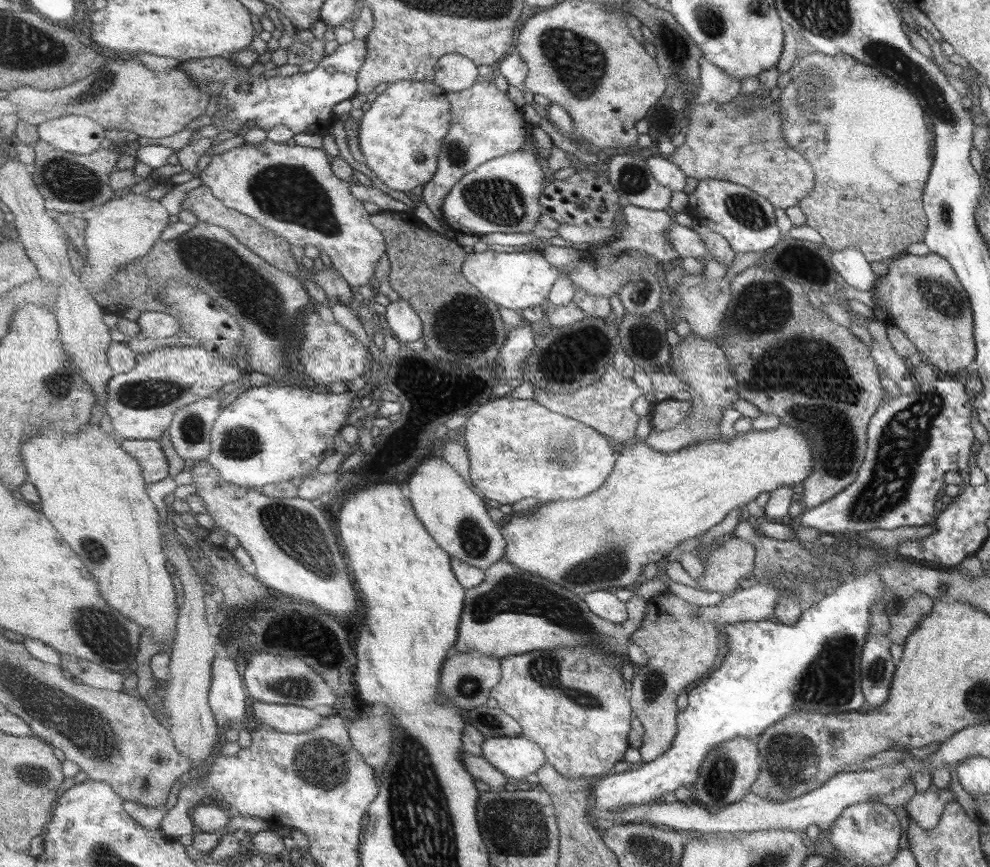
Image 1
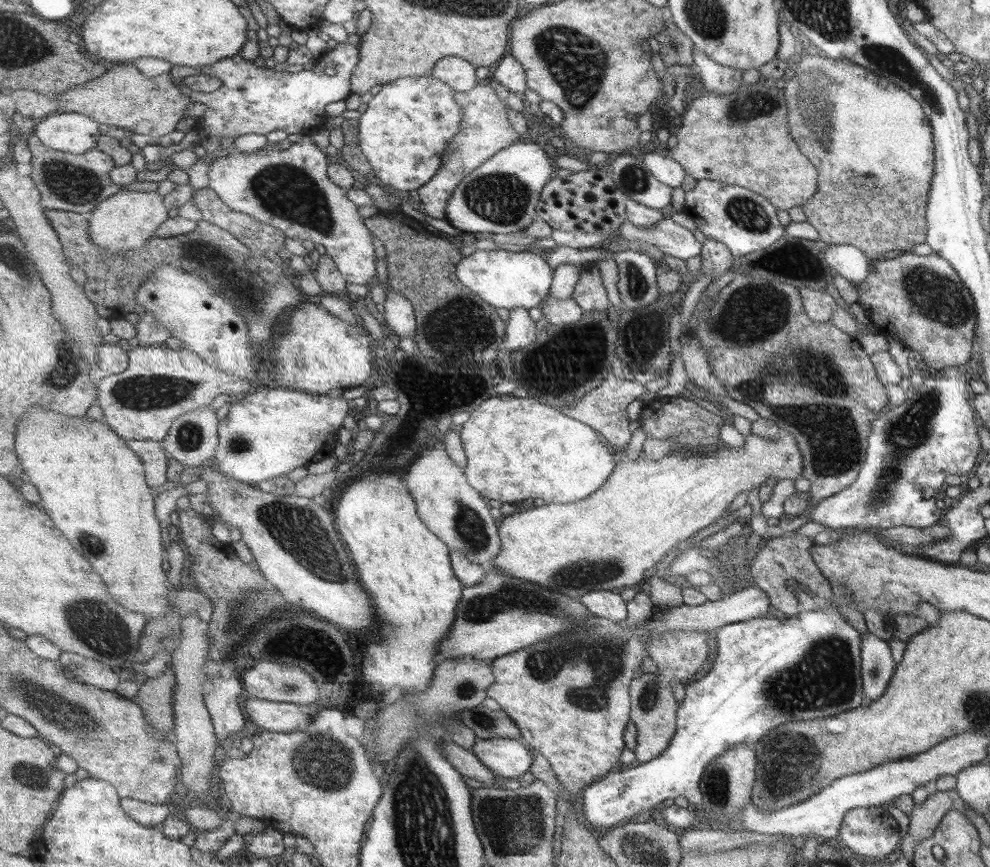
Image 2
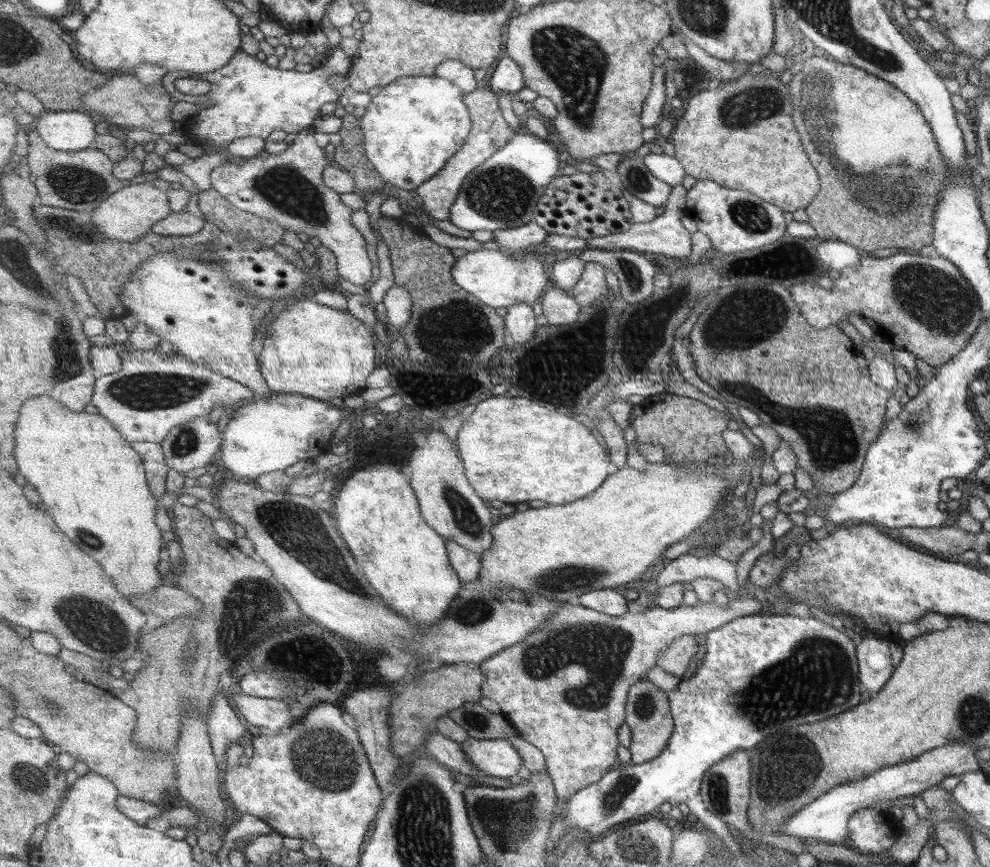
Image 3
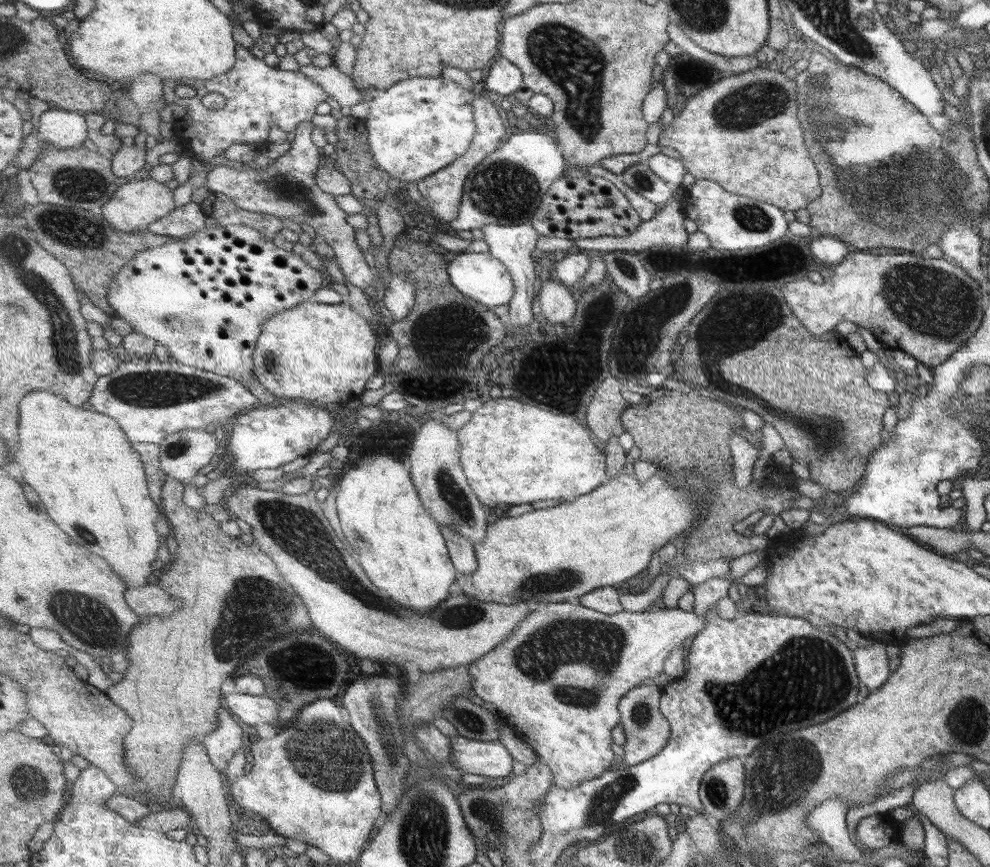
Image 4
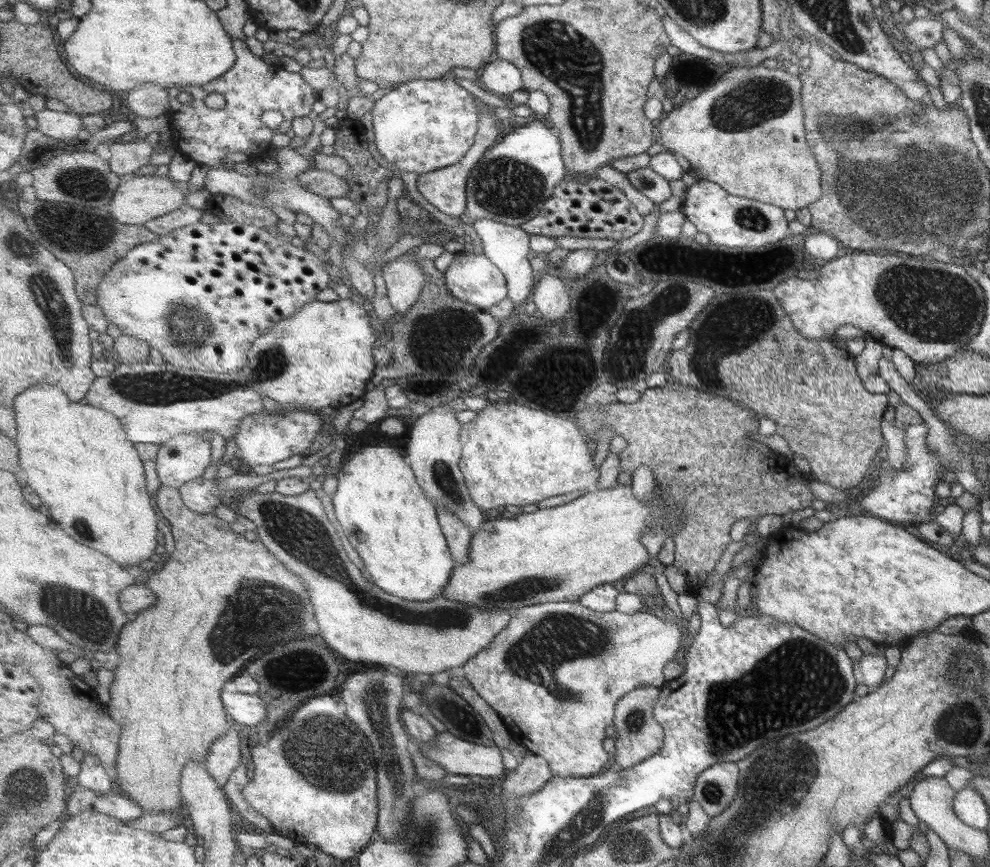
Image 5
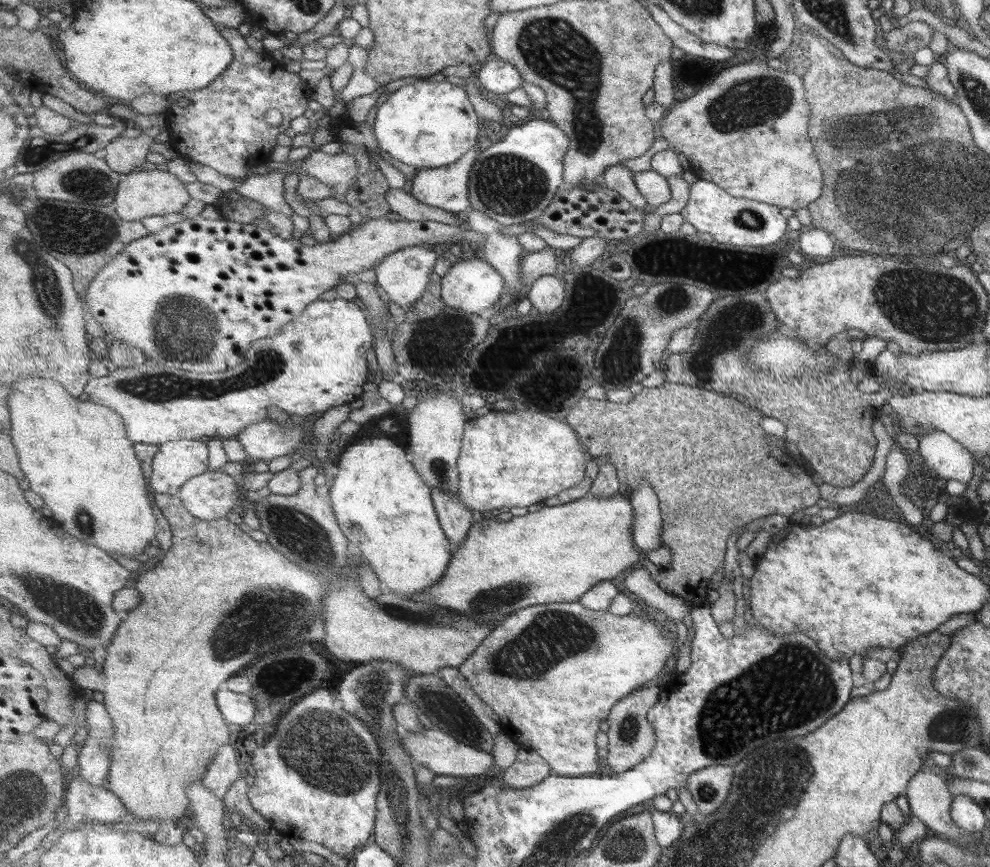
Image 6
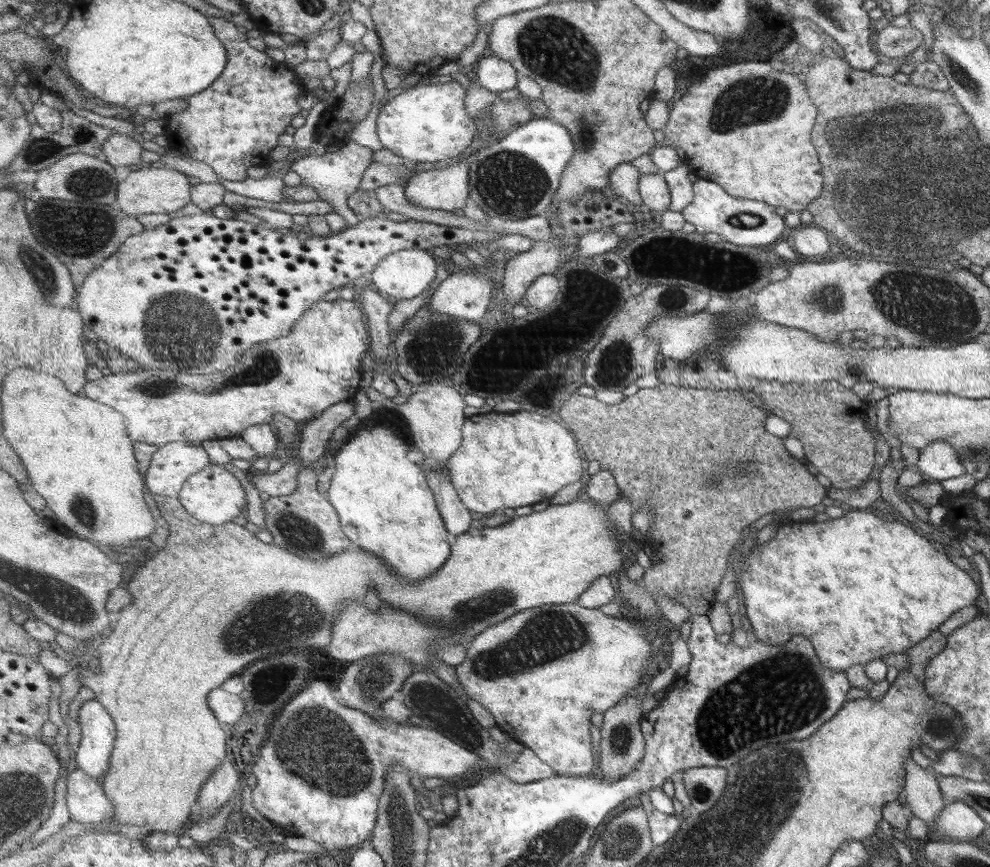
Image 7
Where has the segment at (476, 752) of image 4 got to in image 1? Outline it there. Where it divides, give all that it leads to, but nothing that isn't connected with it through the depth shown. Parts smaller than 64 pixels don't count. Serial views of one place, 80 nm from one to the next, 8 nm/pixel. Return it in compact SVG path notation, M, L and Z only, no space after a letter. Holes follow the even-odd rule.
M525 736L485 739L481 748L483 757L513 781L537 774L549 762L547 753Z

